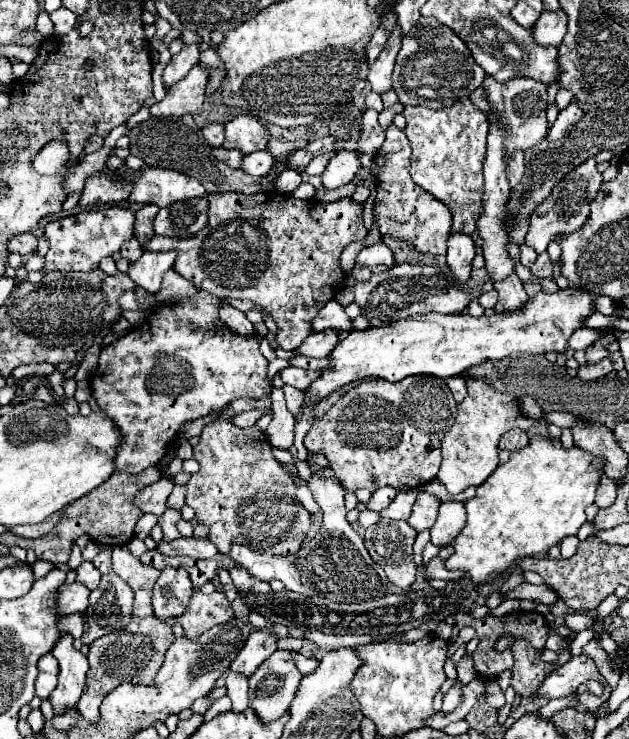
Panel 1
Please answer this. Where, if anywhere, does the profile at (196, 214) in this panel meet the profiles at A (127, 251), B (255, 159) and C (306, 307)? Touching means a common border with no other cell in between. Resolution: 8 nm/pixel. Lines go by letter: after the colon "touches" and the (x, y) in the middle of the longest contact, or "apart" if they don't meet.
A: apart
B: apart
C: touches (195, 233)

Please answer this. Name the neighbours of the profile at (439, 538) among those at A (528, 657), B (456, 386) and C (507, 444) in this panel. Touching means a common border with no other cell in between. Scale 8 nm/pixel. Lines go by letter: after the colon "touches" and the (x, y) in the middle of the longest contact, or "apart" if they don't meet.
A: apart
B: apart
C: apart

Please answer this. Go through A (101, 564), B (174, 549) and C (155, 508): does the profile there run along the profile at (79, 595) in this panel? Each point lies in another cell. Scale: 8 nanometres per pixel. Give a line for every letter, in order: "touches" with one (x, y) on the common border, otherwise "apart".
A: apart
B: apart
C: apart

